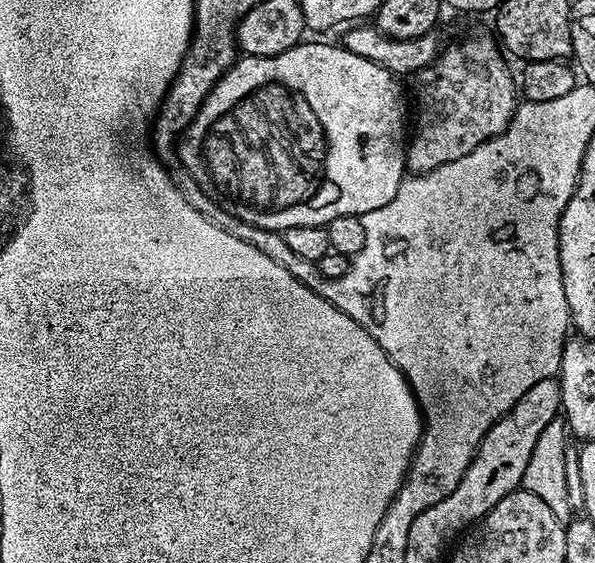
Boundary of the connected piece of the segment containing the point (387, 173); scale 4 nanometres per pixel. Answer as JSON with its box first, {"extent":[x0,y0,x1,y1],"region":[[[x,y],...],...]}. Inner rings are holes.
{"extent":[180,42,408,232],"region":[[[301,42],[295,44],[290,50],[286,50],[277,56],[250,56],[247,54],[241,55],[228,73],[223,76],[219,82],[212,87],[210,94],[202,102],[202,106],[198,110],[198,114],[190,122],[190,126],[183,129],[180,141],[180,160],[184,163],[186,171],[192,175],[192,180],[208,195],[209,201],[215,202],[221,208],[225,208],[230,214],[234,214],[237,220],[253,224],[259,228],[266,230],[274,230],[275,232],[286,231],[290,226],[318,226],[323,224],[327,226],[334,218],[342,218],[343,216],[364,216],[370,210],[378,210],[378,206],[386,206],[386,202],[390,202],[390,198],[394,198],[394,194],[398,194],[398,186],[406,178],[406,165],[408,162],[408,154],[406,151],[406,128],[404,132],[404,100],[400,97],[400,88],[397,77],[392,75],[390,70],[386,70],[382,66],[378,66],[374,62],[370,62],[366,58],[358,58],[358,54],[350,54],[350,50],[346,50],[342,46],[336,48],[332,44],[308,44],[309,42]]]}

